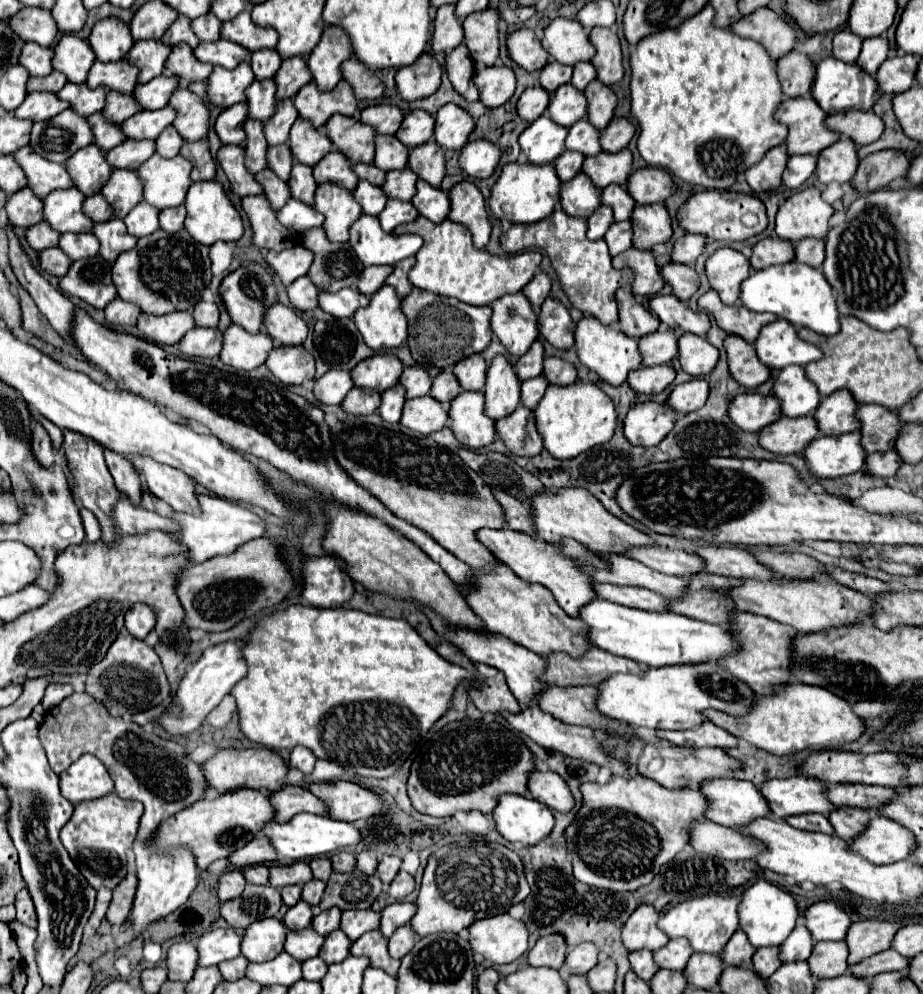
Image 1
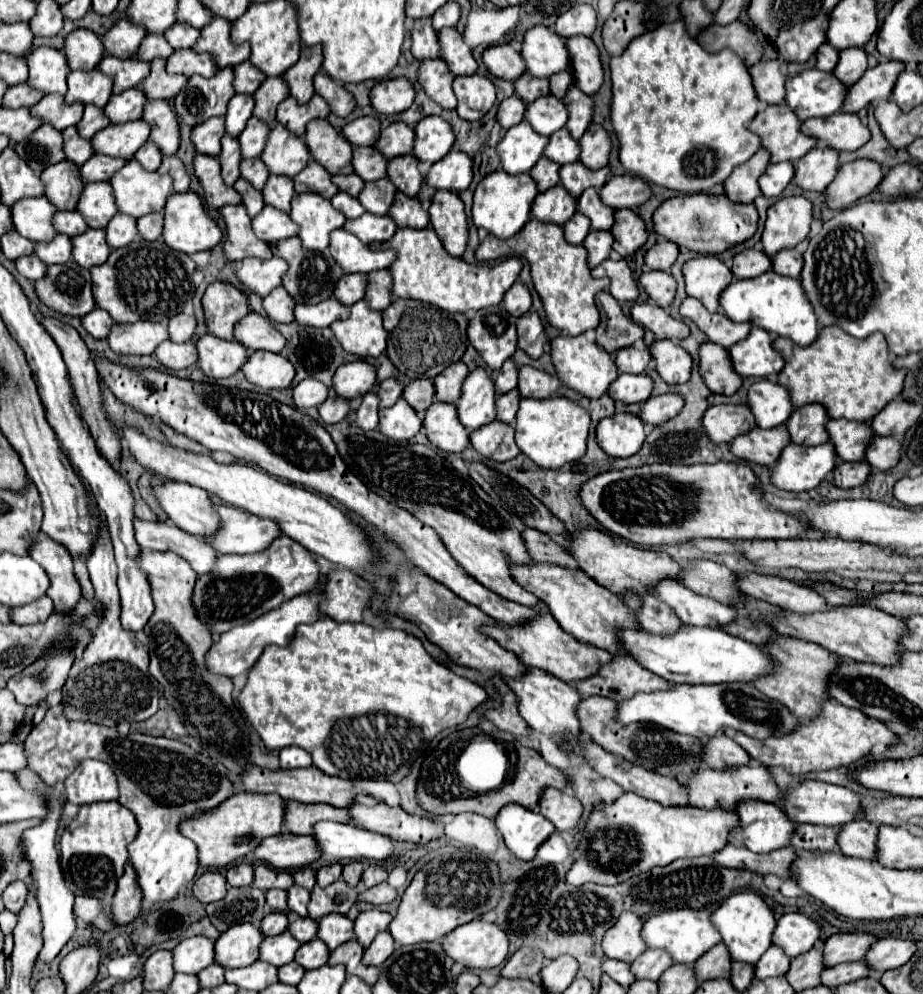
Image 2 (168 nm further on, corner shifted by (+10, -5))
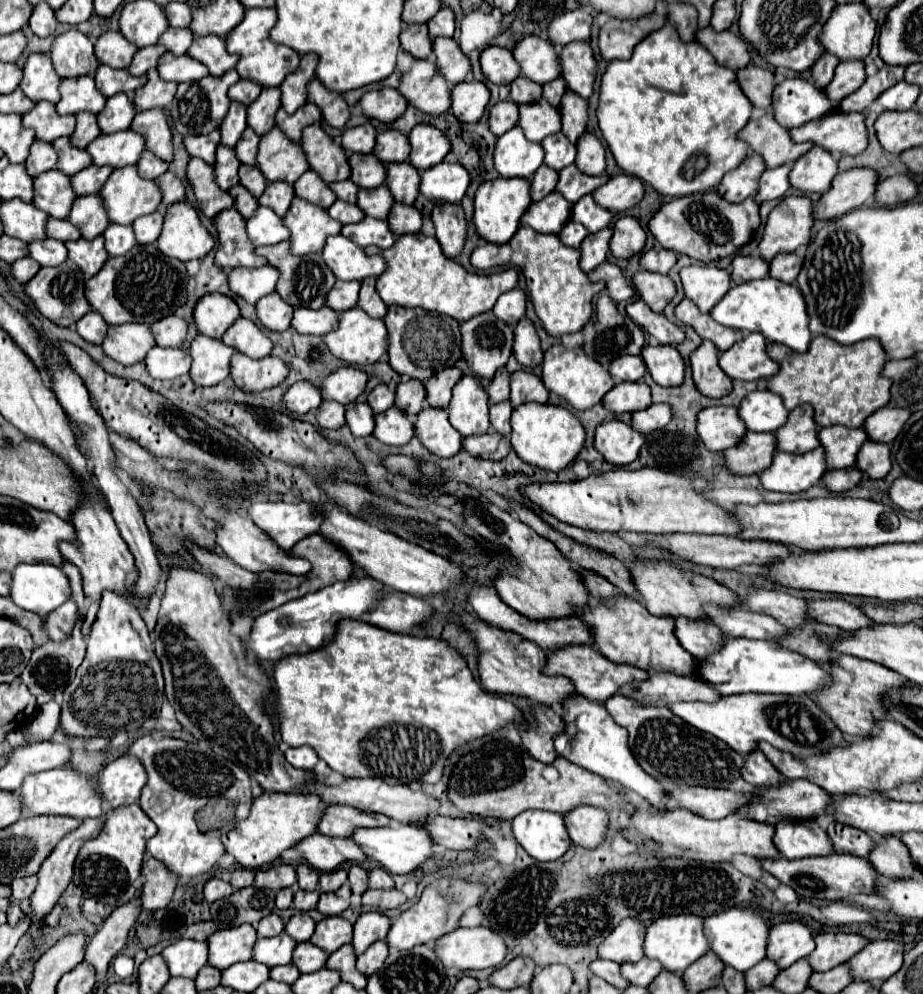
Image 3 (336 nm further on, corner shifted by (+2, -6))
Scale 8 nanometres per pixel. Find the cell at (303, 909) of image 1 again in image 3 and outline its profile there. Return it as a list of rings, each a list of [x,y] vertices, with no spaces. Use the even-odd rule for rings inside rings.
[[[269,914],[269,916],[265,916],[263,918],[263,922],[259,922],[259,926],[257,926],[257,934],[259,936],[277,936],[277,934],[281,934],[285,930],[285,922],[283,922],[283,918],[281,916],[277,916],[277,914]]]

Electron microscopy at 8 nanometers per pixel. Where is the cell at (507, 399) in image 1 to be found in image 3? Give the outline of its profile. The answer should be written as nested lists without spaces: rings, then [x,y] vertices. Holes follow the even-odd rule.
[[[463,376],[453,388],[449,402],[449,422],[461,436],[485,434],[489,422],[489,394],[475,376]]]

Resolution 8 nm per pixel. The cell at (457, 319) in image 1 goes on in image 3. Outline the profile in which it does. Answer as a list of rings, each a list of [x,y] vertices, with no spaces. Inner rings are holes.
[[[389,306],[385,324],[389,330],[389,364],[401,376],[427,382],[433,374],[451,368],[461,360],[461,324],[447,314],[429,314],[423,308]],[[403,352],[407,354],[407,360],[403,360]]]

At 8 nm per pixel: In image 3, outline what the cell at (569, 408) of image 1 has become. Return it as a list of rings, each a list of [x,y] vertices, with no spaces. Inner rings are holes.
[[[527,402],[513,410],[511,416],[511,446],[519,454],[519,458],[531,466],[559,472],[569,462],[577,458],[585,444],[585,428],[579,422],[579,418],[567,410],[565,406],[553,406],[553,404],[537,404]]]

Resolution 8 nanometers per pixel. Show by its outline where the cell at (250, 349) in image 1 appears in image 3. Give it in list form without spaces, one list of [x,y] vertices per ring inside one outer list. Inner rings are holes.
[[[199,334],[191,342],[193,366],[189,370],[197,386],[215,386],[229,378],[231,374],[231,356],[237,352],[233,346],[223,344],[221,340]]]

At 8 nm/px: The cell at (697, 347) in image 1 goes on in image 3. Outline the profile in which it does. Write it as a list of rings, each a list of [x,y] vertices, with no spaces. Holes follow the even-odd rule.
[[[645,346],[641,352],[647,370],[659,386],[681,386],[685,380],[685,360],[675,346]]]

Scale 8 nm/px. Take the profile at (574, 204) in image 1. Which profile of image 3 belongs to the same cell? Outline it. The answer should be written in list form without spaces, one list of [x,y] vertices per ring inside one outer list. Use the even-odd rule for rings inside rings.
[[[559,192],[545,196],[539,202],[533,202],[523,214],[521,224],[531,226],[543,234],[559,234],[571,216],[571,202],[565,200]]]

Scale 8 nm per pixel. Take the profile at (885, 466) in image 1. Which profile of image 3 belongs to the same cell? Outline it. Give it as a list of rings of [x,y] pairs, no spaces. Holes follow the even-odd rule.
[[[851,466],[851,468],[841,468],[841,470],[829,470],[829,474],[825,474],[823,478],[823,484],[831,492],[845,492],[857,486],[861,478],[863,478],[863,472],[857,466]]]

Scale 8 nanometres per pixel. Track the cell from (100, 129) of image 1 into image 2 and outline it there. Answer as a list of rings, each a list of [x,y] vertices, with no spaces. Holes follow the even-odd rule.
[[[69,127],[69,129],[63,131],[63,141],[65,141],[65,145],[63,145],[65,159],[73,161],[77,167],[81,167],[93,155],[93,149],[91,149],[89,141],[81,139],[75,127]]]

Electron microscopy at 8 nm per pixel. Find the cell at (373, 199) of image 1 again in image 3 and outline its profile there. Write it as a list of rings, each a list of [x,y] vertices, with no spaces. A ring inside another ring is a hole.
[[[337,200],[327,212],[331,218],[337,218],[341,224],[355,224],[355,222],[361,222],[365,218],[363,210],[357,204],[349,204],[343,200]]]

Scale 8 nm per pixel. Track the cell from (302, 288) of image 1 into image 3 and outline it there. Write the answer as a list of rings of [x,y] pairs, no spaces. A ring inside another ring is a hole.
[[[273,292],[269,296],[263,296],[257,302],[257,314],[259,314],[259,320],[265,328],[283,332],[291,326],[293,306],[289,306],[277,292]]]

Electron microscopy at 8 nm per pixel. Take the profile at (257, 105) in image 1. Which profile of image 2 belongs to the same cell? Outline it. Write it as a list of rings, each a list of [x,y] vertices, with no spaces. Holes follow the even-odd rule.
[[[235,95],[229,105],[227,105],[227,115],[225,115],[225,133],[231,137],[237,137],[241,129],[245,129],[247,119],[253,113],[253,95]]]

